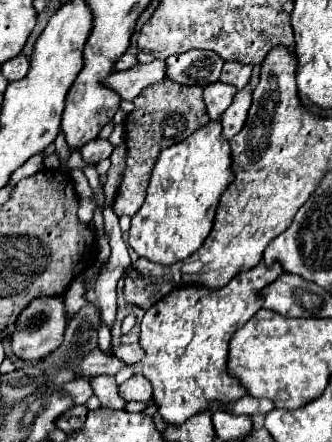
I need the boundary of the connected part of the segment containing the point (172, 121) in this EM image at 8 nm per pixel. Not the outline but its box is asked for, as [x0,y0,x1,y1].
[113,81,209,215]

